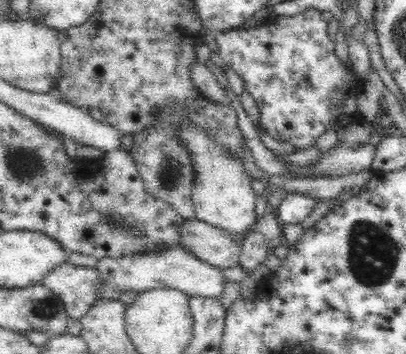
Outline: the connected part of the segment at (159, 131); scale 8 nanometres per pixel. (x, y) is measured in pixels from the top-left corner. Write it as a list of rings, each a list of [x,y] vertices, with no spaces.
[[[189,95],[182,103],[177,99],[169,99],[169,107],[155,107],[150,116],[152,124],[145,124],[132,136],[131,154],[138,166],[140,184],[144,192],[155,200],[164,202],[167,207],[177,211],[185,221],[195,219],[195,206],[192,201],[193,186],[197,182],[197,169],[191,157],[189,147],[183,143],[181,128],[196,128],[210,138],[222,152],[228,156],[236,156],[245,162],[245,136],[239,128],[239,118],[231,102],[215,101],[205,95]]]

